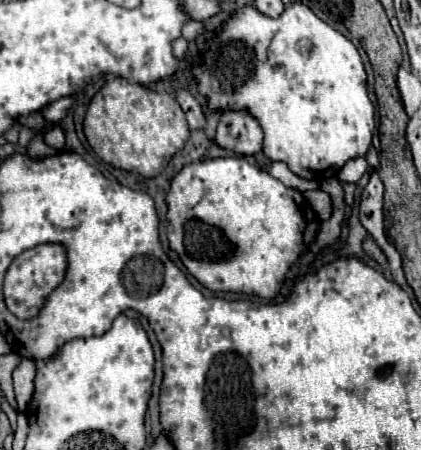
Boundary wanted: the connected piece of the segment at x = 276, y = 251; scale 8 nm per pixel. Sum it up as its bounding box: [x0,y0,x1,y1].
[166,156,318,298]

